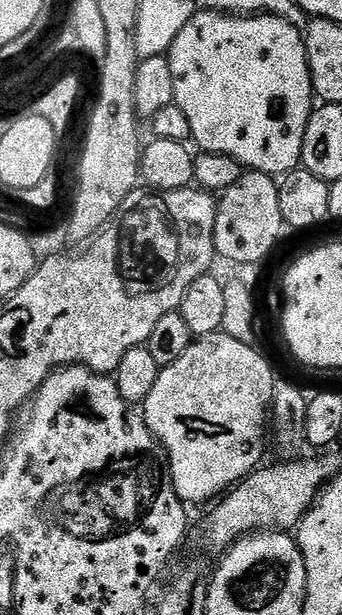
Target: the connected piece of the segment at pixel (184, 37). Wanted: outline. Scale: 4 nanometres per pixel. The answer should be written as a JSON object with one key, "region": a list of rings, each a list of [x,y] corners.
{"region":[[[272,17],[268,21],[248,21],[252,19],[236,19],[240,21],[188,21],[180,25],[178,35],[173,39],[171,47],[167,51],[170,63],[170,75],[174,83],[175,104],[186,115],[190,122],[192,141],[200,144],[199,148],[206,153],[226,155],[243,165],[245,170],[254,173],[269,173],[271,177],[279,178],[294,169],[301,168],[302,139],[306,135],[308,120],[312,117],[314,108],[314,90],[312,88],[312,72],[308,66],[308,56],[304,46],[304,38],[301,30],[284,21],[280,17]]]}

